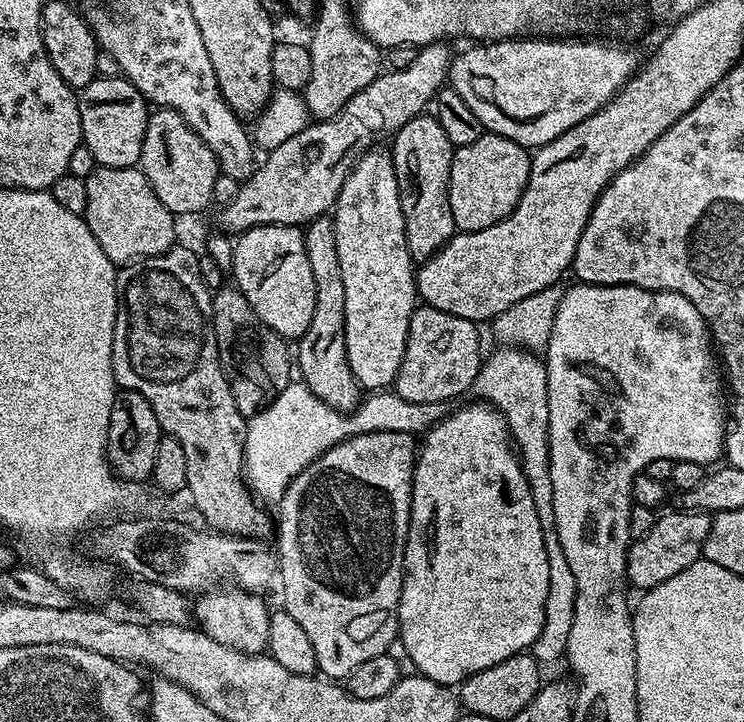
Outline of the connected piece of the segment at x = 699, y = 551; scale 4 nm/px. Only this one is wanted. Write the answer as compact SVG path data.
M679 510L657 515L654 530L646 534L646 538L633 540L628 550L628 570L626 580L639 590L647 590L666 582L666 578L674 578L674 574L682 574L686 566L690 566L704 555L706 534L710 534L712 516L707 512L695 510Z

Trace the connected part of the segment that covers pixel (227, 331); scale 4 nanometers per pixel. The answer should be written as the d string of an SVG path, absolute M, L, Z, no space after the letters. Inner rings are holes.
M235 286L220 288L213 295L212 325L234 402L245 418L254 417L293 383L294 361L288 353L289 341L254 314L254 306Z

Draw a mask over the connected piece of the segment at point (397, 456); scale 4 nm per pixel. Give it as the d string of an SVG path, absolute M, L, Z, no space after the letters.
M364 433L361 436L350 437L348 440L338 442L332 449L308 466L290 482L284 496L278 501L280 507L280 550L278 549L278 585L284 591L282 608L289 612L306 630L310 643L314 646L316 667L321 677L333 682L347 681L348 676L362 662L369 658L383 656L388 648L398 640L400 631L400 595L404 581L404 547L410 526L410 506L412 505L412 479L416 469L417 441L410 433Z

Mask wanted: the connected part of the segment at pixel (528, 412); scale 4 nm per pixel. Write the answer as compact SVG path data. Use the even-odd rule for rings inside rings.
M499 347L489 359L481 363L478 375L472 387L473 394L477 399L491 404L503 414L509 435L513 443L518 447L518 454L523 466L523 474L526 475L527 485L530 486L530 494L537 511L538 522L543 530L548 528L548 520L554 520L554 492L550 477L549 466L549 388L547 365L531 351L518 347Z

